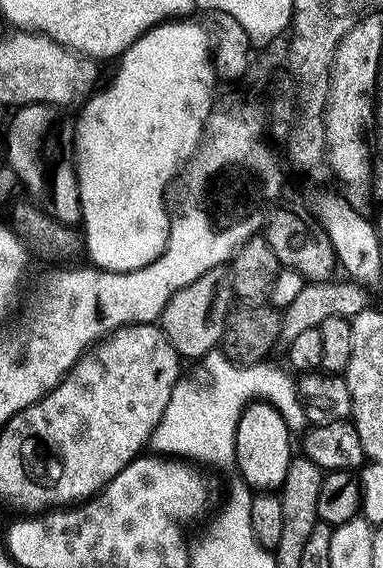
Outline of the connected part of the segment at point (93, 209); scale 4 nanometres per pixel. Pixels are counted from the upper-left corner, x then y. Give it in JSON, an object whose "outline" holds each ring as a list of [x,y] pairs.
{"outline":[[[172,20],[155,26],[125,51],[118,59],[119,71],[111,87],[103,95],[98,95],[99,107],[87,122],[87,135],[84,138],[82,135],[81,162],[85,169],[81,174],[81,230],[85,235],[86,261],[96,270],[136,270],[157,260],[165,248],[169,209],[163,203],[163,193],[171,177],[179,169],[180,173],[195,157],[204,141],[212,117],[211,105],[215,102],[217,66],[213,61],[212,35],[207,26],[205,28],[199,22],[187,21],[191,20]]]}

